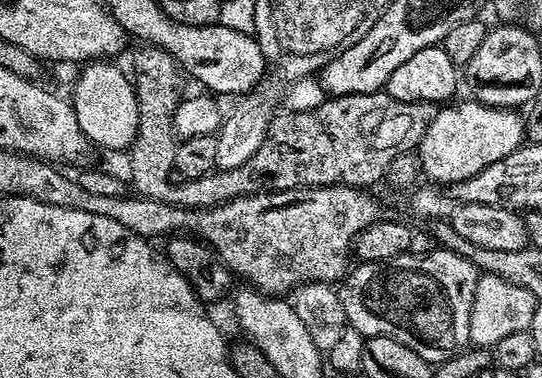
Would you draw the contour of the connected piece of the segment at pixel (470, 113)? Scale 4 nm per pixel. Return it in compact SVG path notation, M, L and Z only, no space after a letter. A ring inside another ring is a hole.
M473 98L465 99L459 104L450 102L439 107L436 118L432 118L432 126L428 126L416 149L423 177L437 185L464 182L480 174L480 170L492 166L492 162L508 158L508 154L524 143L524 120L517 111L490 108Z

